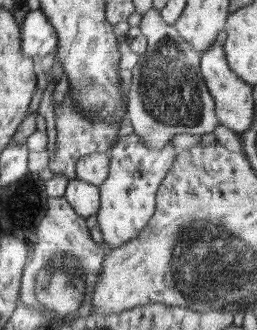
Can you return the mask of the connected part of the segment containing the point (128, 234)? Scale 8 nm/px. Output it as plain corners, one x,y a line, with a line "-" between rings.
135,134
121,137
111,151
107,180
98,187
100,208
97,212
99,229
104,243
111,249
122,247
135,239
149,223
156,210
156,194
167,176
177,153
170,142
163,150
148,149

